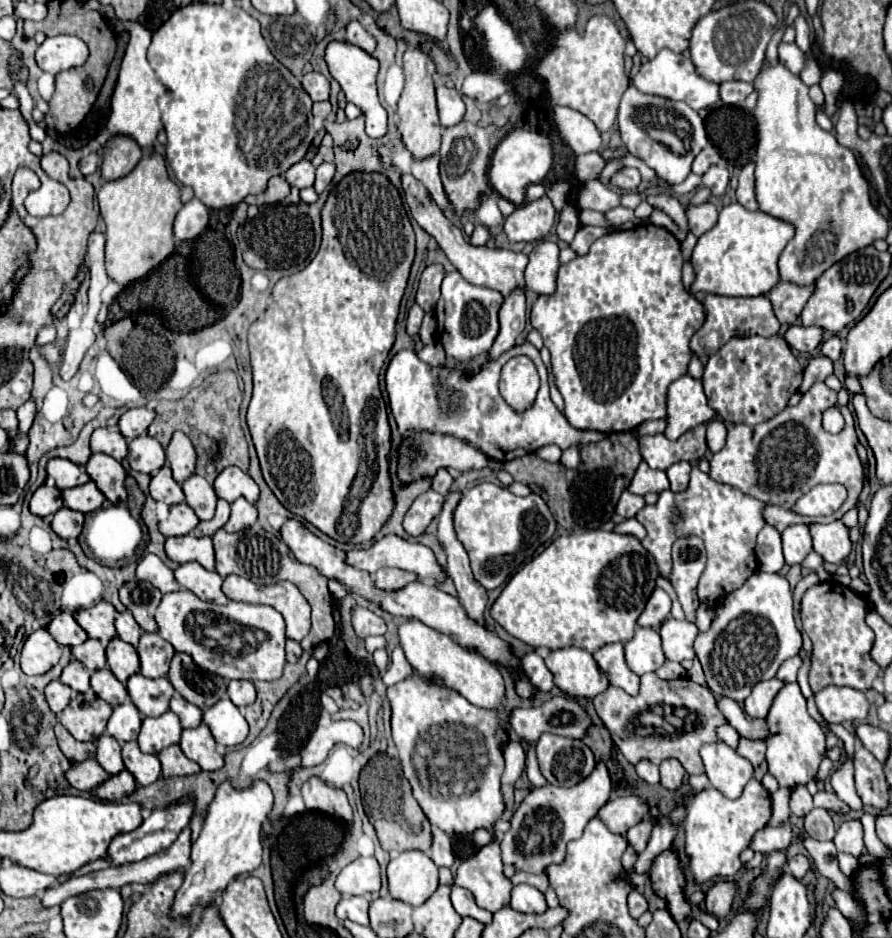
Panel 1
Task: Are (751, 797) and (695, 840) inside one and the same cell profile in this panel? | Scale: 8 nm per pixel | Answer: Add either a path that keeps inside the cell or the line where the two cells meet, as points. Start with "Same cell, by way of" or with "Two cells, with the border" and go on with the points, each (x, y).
Same cell, by way of (727, 833), (704, 842)

